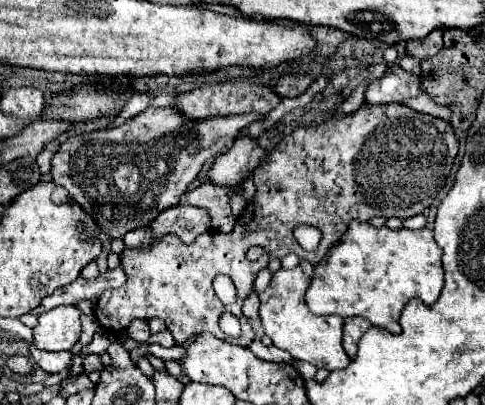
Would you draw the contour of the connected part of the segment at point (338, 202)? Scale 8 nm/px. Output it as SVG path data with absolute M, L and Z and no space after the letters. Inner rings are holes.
M365 104L351 114L331 116L325 122L313 126L301 126L293 134L285 136L253 170L253 182L257 192L241 212L231 232L225 234L211 228L199 234L193 244L185 244L181 238L169 234L145 250L123 250L121 264L127 272L127 282L121 288L105 290L99 296L95 306L95 318L109 334L113 332L121 334L123 326L131 326L133 320L161 318L167 324L167 330L173 334L175 344L181 346L187 342L191 334L199 334L199 332L211 332L213 336L227 340L229 336L219 328L219 318L223 312L231 312L241 322L241 336L233 338L233 344L249 346L255 340L255 332L247 322L247 318L241 314L241 306L245 298L253 292L253 282L257 272L267 268L265 258L283 258L287 252L291 252L317 266L325 258L325 254L339 242L339 238L347 232L349 222L353 220L367 222L373 216L383 216L383 218L395 216L399 220L405 220L415 214L421 214L421 210L427 210L433 204L435 196L443 188L443 180L453 166L457 150L459 144L451 124L415 112L405 104L383 104L383 106ZM299 224L311 224L321 230L323 238L315 252L305 252L295 240L293 230ZM251 246L261 246L265 250L265 254L257 262L249 262L245 256L245 252ZM217 274L227 274L235 282L237 286L235 304L223 306L221 300L217 298L211 286Z

